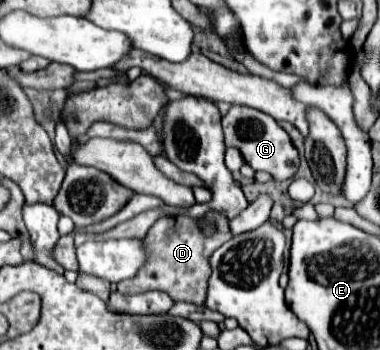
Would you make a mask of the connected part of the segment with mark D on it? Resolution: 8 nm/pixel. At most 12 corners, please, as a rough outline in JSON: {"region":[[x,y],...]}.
{"region":[[164,216],[148,230],[152,252],[118,292],[168,292],[202,304],[208,258],[232,238],[228,220],[208,238],[190,216]]}

